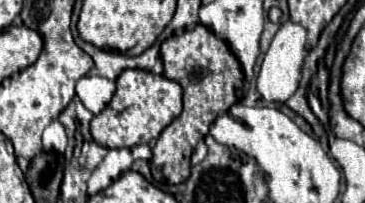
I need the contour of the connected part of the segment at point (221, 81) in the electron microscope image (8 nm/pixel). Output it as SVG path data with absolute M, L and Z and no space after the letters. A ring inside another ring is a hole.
M196 25L180 37L166 39L160 47L160 55L164 63L164 75L180 83L184 91L184 109L156 139L152 147L150 171L156 181L178 185L190 177L190 155L196 143L208 135L208 127L216 121L216 117L228 113L228 109L238 101L238 93L242 93L244 73L240 61L234 57L228 45L204 25ZM196 69L204 71L204 77L198 81L192 79L192 73Z

